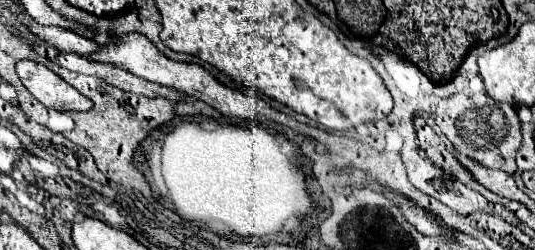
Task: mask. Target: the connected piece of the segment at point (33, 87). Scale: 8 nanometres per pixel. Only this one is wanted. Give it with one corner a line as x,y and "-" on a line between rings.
21,60
17,62
17,74
23,86
47,108
63,108
63,110
91,110
93,102
85,98
79,90
51,72
47,66

